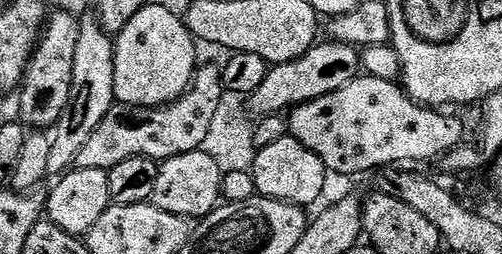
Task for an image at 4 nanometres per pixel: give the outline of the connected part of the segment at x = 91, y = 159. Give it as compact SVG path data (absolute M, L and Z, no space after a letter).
M203 65L196 70L189 90L165 107L116 105L103 118L101 125L97 125L93 137L85 141L85 149L75 155L74 166L108 172L113 165L129 161L129 157L162 161L181 153L198 151L209 134L209 125L216 116L223 95L222 70L212 65Z

